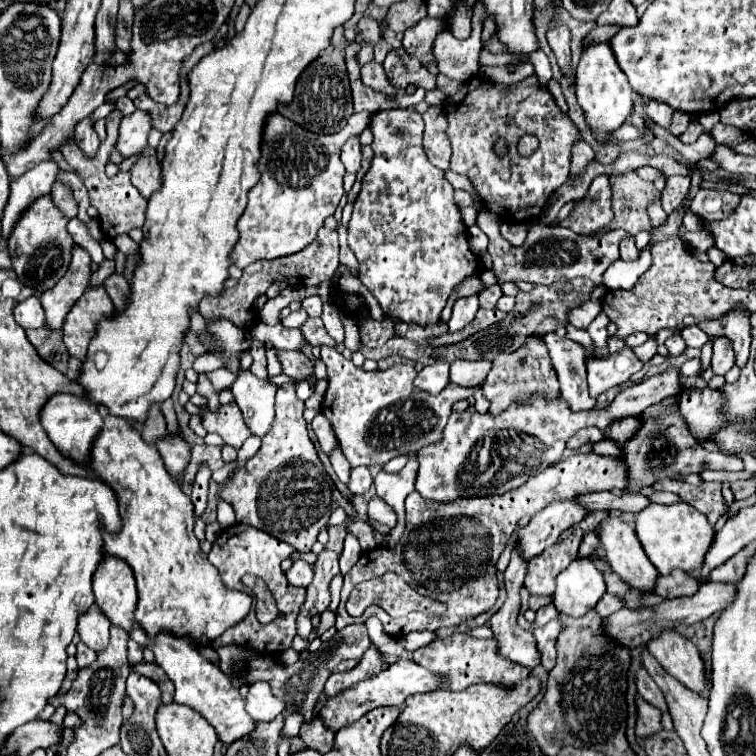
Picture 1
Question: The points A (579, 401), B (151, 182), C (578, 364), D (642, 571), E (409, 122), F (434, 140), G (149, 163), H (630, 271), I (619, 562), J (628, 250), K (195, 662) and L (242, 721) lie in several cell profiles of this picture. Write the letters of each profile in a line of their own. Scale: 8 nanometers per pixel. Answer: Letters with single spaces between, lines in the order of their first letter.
A C
B G
D I
E
F
H
J
K L

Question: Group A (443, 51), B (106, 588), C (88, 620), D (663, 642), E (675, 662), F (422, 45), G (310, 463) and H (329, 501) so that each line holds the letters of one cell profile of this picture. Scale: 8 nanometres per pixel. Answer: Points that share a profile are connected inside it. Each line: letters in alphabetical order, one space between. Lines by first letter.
A
B
C
D E
F
G H

